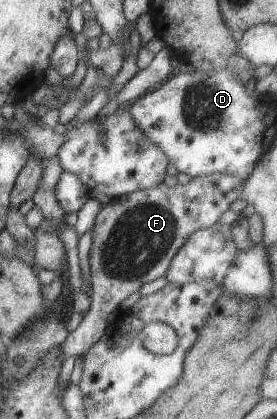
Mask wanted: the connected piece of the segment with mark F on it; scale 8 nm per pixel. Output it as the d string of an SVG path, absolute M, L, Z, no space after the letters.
M215 173L201 178L192 178L186 185L177 183L174 187L160 185L138 190L128 195L113 198L110 203L101 207L94 220L91 231L92 245L89 251L90 264L90 307L83 316L78 327L68 333L65 342L59 346L62 357L76 358L85 354L103 335L107 315L110 315L132 293L145 284L165 276L171 259L181 248L190 234L196 230L211 227L229 208L229 205L239 198L245 180L236 176Z

